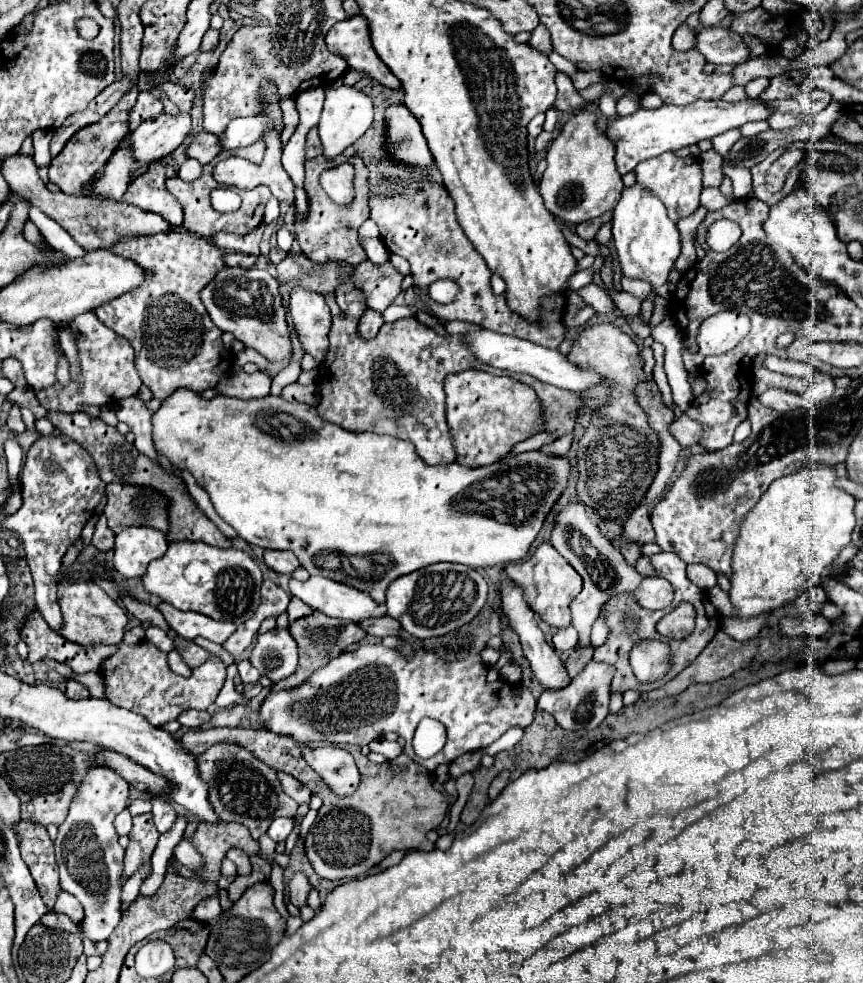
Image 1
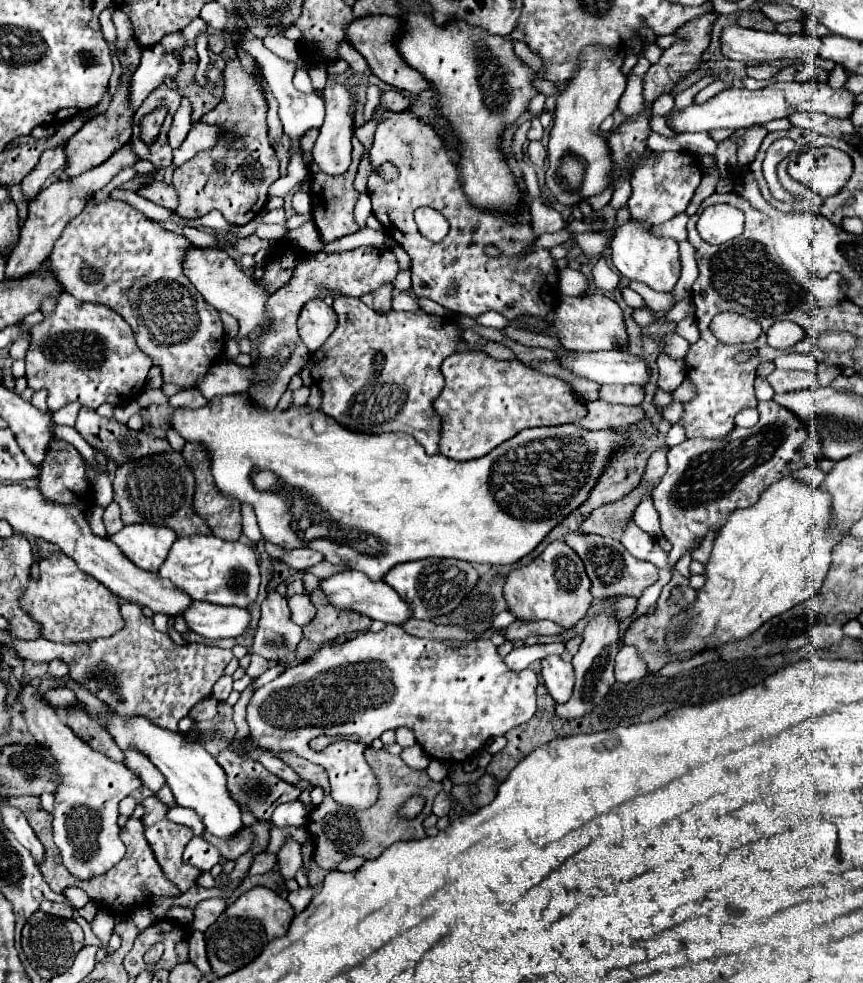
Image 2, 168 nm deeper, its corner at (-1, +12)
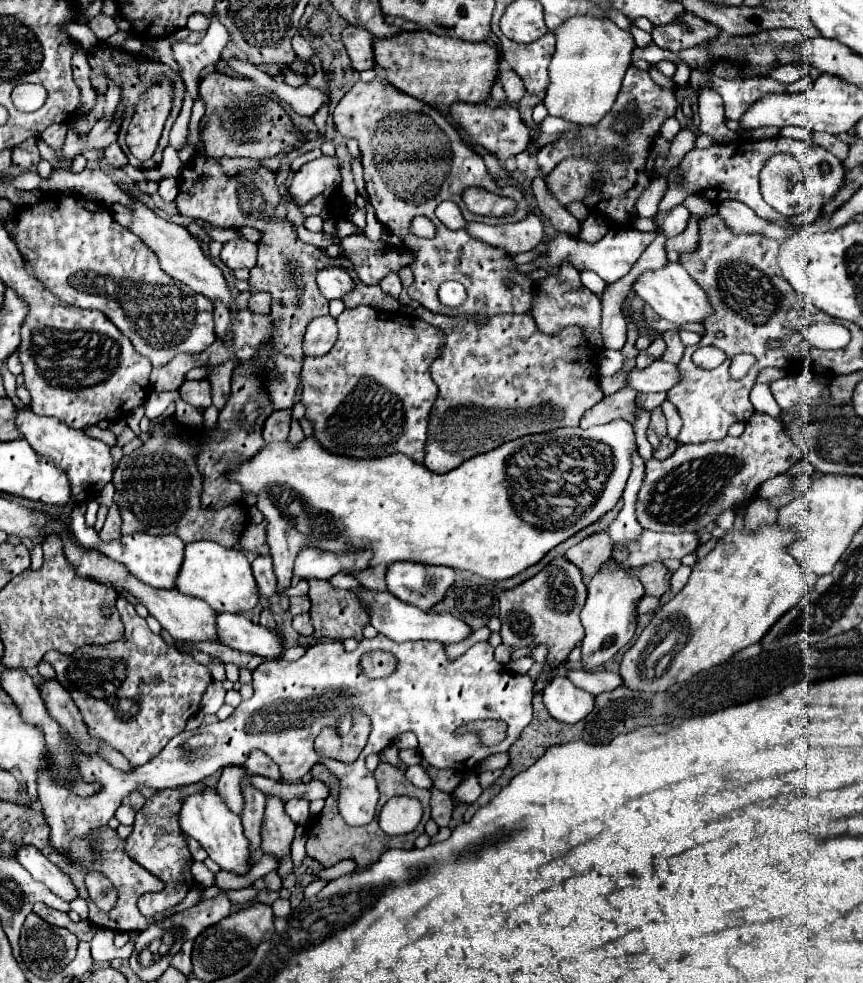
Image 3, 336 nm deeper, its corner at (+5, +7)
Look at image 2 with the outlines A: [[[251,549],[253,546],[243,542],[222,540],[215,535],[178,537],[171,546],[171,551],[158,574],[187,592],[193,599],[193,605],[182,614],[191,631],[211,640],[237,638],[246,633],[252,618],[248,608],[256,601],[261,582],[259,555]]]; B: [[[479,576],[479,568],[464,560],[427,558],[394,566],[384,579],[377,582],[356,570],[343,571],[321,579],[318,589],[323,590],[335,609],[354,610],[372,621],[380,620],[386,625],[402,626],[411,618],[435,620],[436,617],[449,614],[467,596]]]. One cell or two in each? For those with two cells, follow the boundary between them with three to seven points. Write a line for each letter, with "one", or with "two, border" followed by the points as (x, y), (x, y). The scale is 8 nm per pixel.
A: two, border (193, 601), (203, 600), (221, 605), (236, 605), (247, 608)
B: two, border (384, 579), (411, 608), (413, 617)

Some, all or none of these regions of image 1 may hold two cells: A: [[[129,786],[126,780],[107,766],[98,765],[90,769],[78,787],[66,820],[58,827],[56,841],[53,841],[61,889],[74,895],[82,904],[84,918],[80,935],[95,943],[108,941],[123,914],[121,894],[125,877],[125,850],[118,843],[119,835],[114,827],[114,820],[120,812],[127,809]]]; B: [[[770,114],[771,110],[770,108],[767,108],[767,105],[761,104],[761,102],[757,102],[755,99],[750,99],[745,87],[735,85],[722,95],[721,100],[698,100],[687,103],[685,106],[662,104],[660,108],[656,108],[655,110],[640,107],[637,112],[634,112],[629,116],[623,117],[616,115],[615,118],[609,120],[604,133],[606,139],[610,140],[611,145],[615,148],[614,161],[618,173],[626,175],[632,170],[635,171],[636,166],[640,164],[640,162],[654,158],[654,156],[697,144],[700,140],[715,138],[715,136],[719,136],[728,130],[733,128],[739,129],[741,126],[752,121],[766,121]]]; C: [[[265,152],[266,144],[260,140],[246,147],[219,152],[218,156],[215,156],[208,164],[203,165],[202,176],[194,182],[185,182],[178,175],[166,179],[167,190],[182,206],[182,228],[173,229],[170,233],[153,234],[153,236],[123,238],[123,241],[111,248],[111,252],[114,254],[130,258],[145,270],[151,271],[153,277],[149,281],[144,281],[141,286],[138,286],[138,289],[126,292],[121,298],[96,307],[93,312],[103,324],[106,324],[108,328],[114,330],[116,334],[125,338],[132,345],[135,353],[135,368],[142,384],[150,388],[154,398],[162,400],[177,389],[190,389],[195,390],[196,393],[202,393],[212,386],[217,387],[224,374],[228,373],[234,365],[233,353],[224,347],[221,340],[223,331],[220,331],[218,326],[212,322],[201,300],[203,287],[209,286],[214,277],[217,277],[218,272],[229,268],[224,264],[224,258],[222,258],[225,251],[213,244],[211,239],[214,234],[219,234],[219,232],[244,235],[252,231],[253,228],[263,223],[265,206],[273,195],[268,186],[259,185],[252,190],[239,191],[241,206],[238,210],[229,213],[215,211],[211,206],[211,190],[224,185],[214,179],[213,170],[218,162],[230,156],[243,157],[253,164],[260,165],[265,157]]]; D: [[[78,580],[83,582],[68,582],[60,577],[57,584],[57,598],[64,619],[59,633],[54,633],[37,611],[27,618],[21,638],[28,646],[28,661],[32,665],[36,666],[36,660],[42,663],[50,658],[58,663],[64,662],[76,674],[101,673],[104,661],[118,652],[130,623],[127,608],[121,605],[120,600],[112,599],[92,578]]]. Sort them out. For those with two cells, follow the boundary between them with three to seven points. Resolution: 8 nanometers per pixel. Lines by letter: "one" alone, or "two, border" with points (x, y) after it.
A: one
B: two, border (722, 99), (726, 101), (751, 99)
C: two, border (182, 228), (196, 233), (210, 239)
D: two, border (58, 633), (70, 641), (82, 645), (97, 643), (118, 645)

